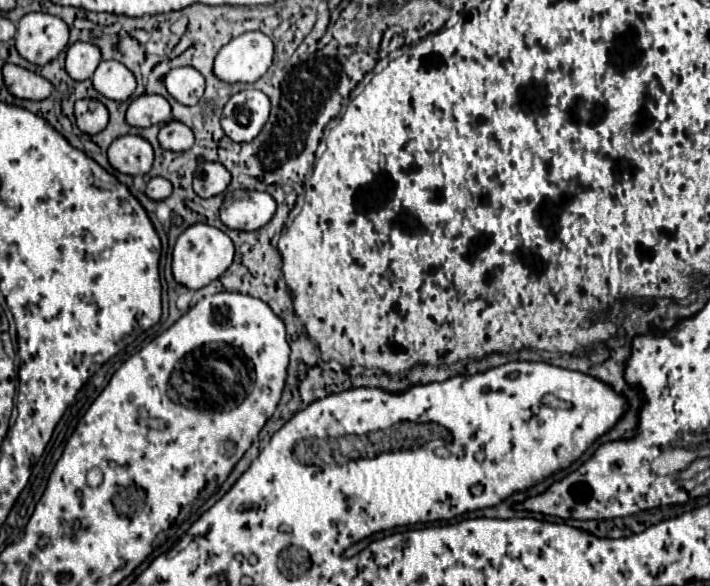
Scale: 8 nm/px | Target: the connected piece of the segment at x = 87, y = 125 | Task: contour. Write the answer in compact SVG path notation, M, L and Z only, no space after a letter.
M76 100L74 114L84 134L98 134L108 124L108 108L100 100Z

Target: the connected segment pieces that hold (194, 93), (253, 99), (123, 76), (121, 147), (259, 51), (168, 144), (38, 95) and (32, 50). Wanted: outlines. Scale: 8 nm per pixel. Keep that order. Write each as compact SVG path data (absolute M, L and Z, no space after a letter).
M192 66L174 68L166 76L166 88L180 104L194 106L204 94L204 76Z
M242 90L234 94L222 114L222 130L234 142L250 142L258 136L270 114L270 100L260 90Z
M102 60L92 76L92 84L102 96L122 102L134 92L136 78L122 62Z
M126 134L110 144L108 160L118 172L130 176L144 176L152 168L154 150L142 136Z
M246 32L220 48L214 74L224 82L256 82L272 64L274 44L262 32Z
M170 120L160 128L158 140L162 148L172 152L182 152L194 144L194 134L192 134L192 128L188 128L184 122Z
M4 64L2 74L4 74L4 82L6 82L8 90L16 98L44 100L54 90L54 86L46 78L42 78L40 74L36 74L32 70L16 66L16 64Z
M30 12L18 22L16 50L32 64L48 64L68 44L68 26L62 18L46 12Z

